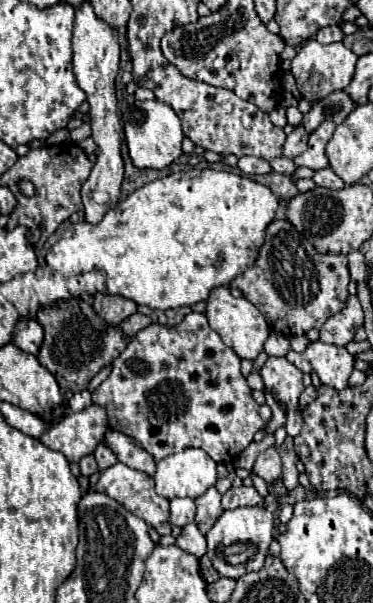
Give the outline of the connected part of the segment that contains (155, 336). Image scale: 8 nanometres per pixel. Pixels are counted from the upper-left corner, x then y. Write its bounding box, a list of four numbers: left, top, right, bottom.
[93,312,265,464]

